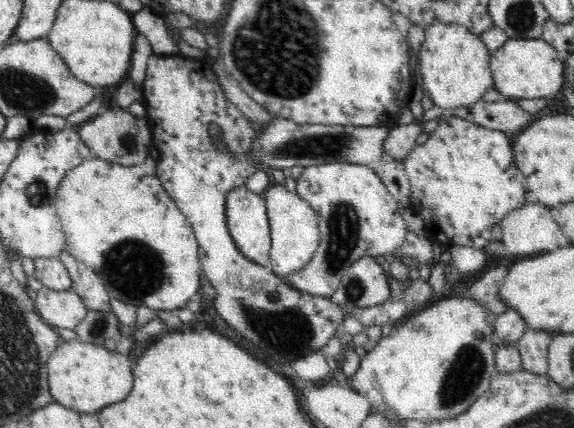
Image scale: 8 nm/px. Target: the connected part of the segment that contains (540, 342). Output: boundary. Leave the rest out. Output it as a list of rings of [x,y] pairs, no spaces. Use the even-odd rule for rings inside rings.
[[[527,328],[517,343],[522,359],[522,369],[535,375],[548,373],[548,347],[555,333]]]

